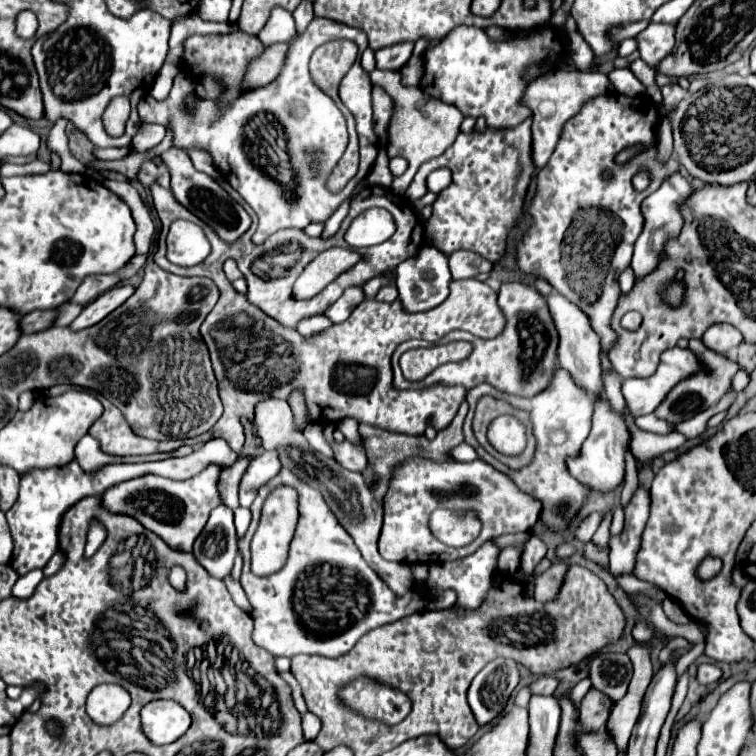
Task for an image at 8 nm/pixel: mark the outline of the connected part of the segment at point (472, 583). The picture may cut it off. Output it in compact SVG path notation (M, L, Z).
M485 542L475 554L465 558L465 562L434 562L430 564L429 578L427 579L427 589L431 591L436 587L453 588L459 596L459 602L453 606L455 612L473 612L481 608L481 604L487 598L487 592L493 586L493 576L497 576L497 558L499 558L499 548L493 542Z

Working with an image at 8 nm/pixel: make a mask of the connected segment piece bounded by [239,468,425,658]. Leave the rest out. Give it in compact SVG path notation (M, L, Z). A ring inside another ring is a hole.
M283 468L275 478L259 488L257 498L251 504L251 514L253 520L249 530L239 540L243 556L241 586L253 606L253 640L273 656L291 658L295 654L319 654L335 658L349 652L365 632L425 610L421 594L407 592L403 598L397 598L389 590L389 586L361 558L357 546L337 522L321 492L303 482L291 470ZM277 484L289 484L299 492L301 518L291 542L287 564L279 572L261 578L249 568L249 544L259 522L261 504Z

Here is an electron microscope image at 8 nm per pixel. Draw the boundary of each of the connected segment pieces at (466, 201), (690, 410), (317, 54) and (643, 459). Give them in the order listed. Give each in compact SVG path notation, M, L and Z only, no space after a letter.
M521 122L521 126L515 126L513 130L489 130L487 128L483 134L475 130L471 134L459 132L455 144L449 150L445 150L441 156L425 162L421 170L415 174L413 182L425 182L425 176L441 166L453 172L453 182L449 188L437 194L437 200L433 202L433 216L425 222L425 238L431 240L445 254L453 254L455 250L471 250L471 252L481 254L489 262L501 260L505 256L509 232L523 218L527 190L533 178L533 172L537 170L533 164L531 122Z
M699 338L689 340L689 348L697 354L697 358L703 362L703 366L711 368L711 374L695 374L693 378L689 378L685 382L679 382L673 388L673 392L669 392L669 398L665 398L665 402L655 410L655 416L661 418L661 420L667 420L667 422L669 420L687 420L687 418L693 418L695 414L699 414L701 410L711 408L713 404L717 404L725 396L725 392L731 386L731 378L739 370L737 360L731 360L731 358L719 354L719 352L713 352Z
M340 39L317 48L313 52L313 56L311 56L311 62L309 62L309 70L313 74L313 80L317 80L319 86L325 84L325 92L335 100L335 104L339 106L339 110L347 118L349 142L355 142L355 138L357 138L357 134L355 134L355 118L345 108L345 104L341 102L337 90L339 90L339 82L345 76L345 70L349 70L352 67L357 55L358 47L354 42Z
M625 414L625 422L627 422L627 428L631 432L631 446L629 448L631 448L635 460L641 466L655 460L663 452L677 450L679 446L683 446L687 442L685 436L679 434L679 432L673 432L673 434L667 434L667 436L645 432L635 424L635 418L631 414Z

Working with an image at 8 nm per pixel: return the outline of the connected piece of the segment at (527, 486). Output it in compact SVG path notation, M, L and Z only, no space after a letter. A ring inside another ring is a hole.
M557 370L555 372L555 378L553 382L549 384L549 388L545 388L541 394L533 396L533 398L513 398L513 396L505 396L501 394L499 390L495 392L489 384L481 384L481 386L475 386L469 394L467 394L467 402L469 402L469 414L465 418L465 424L463 424L463 432L465 432L465 442L471 444L479 458L493 464L497 470L509 474L513 478L513 482L517 482L517 486L521 486L521 490L525 490L527 494L533 494L533 496L539 496L541 502L543 502L543 510L541 510L541 518L557 528L557 530L563 530L567 526L567 520L571 516L577 514L577 510L583 506L585 502L585 496L591 492L589 488L581 486L565 468L565 458L571 456L571 454L577 454L577 450L581 448L583 440L589 436L589 430L591 430L591 418L593 418L593 402L591 398L573 382L573 378L569 376L569 372L565 370ZM481 396L493 396L493 398L505 398L511 406L519 408L519 410L527 410L529 412L529 420L531 420L531 426L533 426L533 434L535 434L535 440L537 440L537 450L535 450L535 456L531 460L529 466L523 466L519 470L511 470L509 466L505 466L503 462L499 462L497 458L493 458L475 438L473 434L472 422L473 414L475 414L475 406L479 402Z

